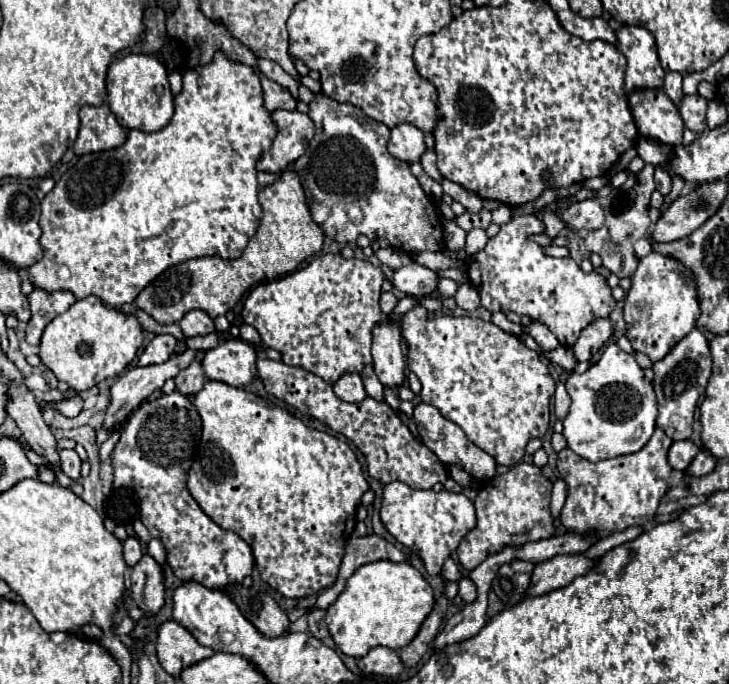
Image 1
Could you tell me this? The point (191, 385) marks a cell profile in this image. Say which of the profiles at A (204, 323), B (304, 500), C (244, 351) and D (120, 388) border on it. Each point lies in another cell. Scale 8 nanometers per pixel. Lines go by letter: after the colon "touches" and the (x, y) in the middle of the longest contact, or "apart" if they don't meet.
A: apart
B: touches (200, 390)
C: touches (202, 368)
D: touches (185, 367)

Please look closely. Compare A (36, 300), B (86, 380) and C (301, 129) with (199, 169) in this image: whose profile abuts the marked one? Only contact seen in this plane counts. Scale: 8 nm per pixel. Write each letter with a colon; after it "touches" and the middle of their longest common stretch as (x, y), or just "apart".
A: touches (58, 290)
B: touches (99, 300)
C: touches (271, 143)

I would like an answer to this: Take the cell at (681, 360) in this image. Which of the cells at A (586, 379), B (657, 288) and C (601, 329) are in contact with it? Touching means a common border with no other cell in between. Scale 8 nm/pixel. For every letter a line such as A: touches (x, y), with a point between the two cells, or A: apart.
A: touches (655, 404)
B: touches (674, 344)
C: apart

